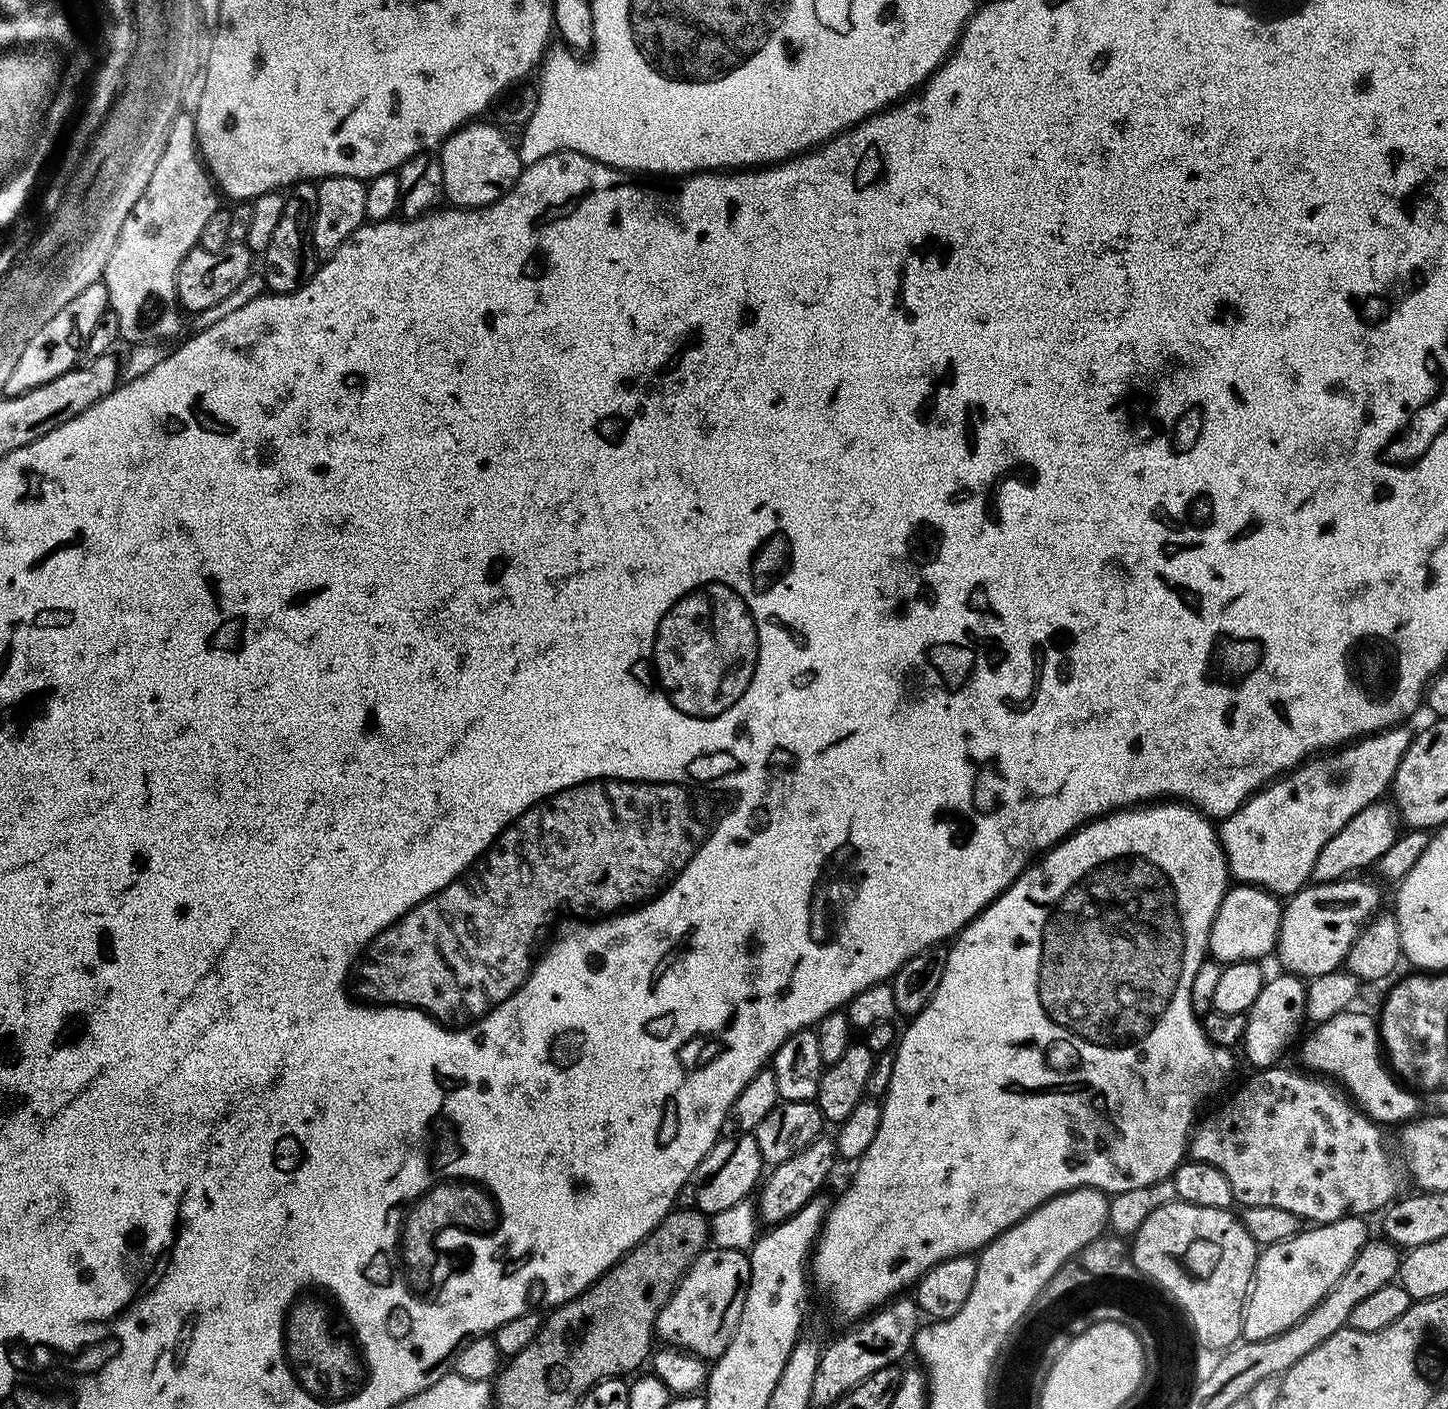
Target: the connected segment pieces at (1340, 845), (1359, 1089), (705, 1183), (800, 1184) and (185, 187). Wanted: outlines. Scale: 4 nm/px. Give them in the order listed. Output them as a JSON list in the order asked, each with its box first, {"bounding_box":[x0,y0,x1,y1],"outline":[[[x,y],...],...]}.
[{"bounding_box":[1312,802,1398,884],"outline":[[[1377,802],[1366,806],[1366,810],[1358,810],[1358,814],[1354,814],[1354,818],[1350,818],[1350,822],[1346,822],[1346,826],[1342,826],[1342,830],[1338,830],[1338,834],[1334,834],[1326,846],[1322,846],[1312,871],[1315,883],[1325,884],[1363,873],[1360,872],[1363,868],[1371,869],[1378,858],[1390,850],[1398,835],[1398,816],[1391,803],[1384,803]]]},{"bounding_box":[1299,1011,1421,1126],"outline":[[[1356,1011],[1339,1012],[1334,1014],[1334,1018],[1315,1025],[1311,1029],[1313,1032],[1299,1041],[1300,1060],[1305,1064],[1301,1065],[1309,1073],[1331,1078],[1339,1084],[1356,1107],[1381,1126],[1400,1126],[1409,1120],[1417,1119],[1421,1111],[1420,1104],[1416,1101],[1417,1093],[1398,1082],[1397,1077],[1390,1071],[1382,1055],[1377,1021],[1373,1017],[1371,1020],[1364,1012]]]},{"bounding_box":[694,1134,766,1217],"outline":[[[728,1134],[716,1141],[714,1147],[702,1158],[696,1168],[694,1181],[697,1188],[697,1204],[699,1211],[709,1217],[734,1206],[738,1202],[749,1199],[757,1191],[766,1165],[758,1150],[758,1142],[752,1134]]]},{"bounding_box":[756,1134,837,1226],"outline":[[[822,1134],[806,1150],[798,1150],[794,1158],[786,1158],[786,1162],[775,1165],[765,1177],[759,1189],[756,1205],[759,1219],[766,1222],[765,1225],[771,1226],[780,1224],[786,1218],[790,1218],[806,1206],[816,1196],[821,1195],[824,1183],[828,1180],[828,1175],[832,1172],[832,1160],[837,1159],[836,1141],[831,1135]]]},{"bounding_box":[102,114,218,343],"outline":[[[179,114],[169,130],[162,158],[154,166],[154,175],[123,223],[118,242],[104,267],[102,282],[108,291],[108,306],[119,318],[123,341],[141,343],[144,335],[140,332],[140,318],[144,304],[175,293],[177,271],[186,254],[197,247],[202,226],[216,212],[216,196],[218,189],[200,155],[196,121],[191,115]]]}]

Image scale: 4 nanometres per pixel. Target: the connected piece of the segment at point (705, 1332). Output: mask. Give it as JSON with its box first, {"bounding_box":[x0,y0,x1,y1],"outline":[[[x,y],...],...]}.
{"bounding_box":[655,1247,752,1362],"outline":[[[705,1247],[681,1278],[666,1306],[662,1306],[656,1319],[655,1335],[659,1339],[661,1336],[665,1345],[682,1348],[705,1362],[719,1358],[738,1326],[738,1318],[742,1318],[742,1302],[746,1302],[752,1273],[748,1257],[748,1252]]]}

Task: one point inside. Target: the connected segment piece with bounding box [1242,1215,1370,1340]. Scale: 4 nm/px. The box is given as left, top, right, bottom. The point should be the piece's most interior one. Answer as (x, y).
(1292, 1276)

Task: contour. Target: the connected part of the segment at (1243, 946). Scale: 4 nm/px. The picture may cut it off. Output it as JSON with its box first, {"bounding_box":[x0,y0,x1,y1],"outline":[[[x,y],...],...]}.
{"bounding_box":[1208,883,1281,965],"outline":[[[1237,883],[1232,887],[1229,887],[1225,891],[1222,902],[1217,904],[1214,918],[1210,921],[1208,929],[1208,952],[1211,959],[1219,962],[1221,965],[1237,964],[1243,960],[1253,962],[1263,961],[1263,956],[1271,957],[1276,947],[1276,939],[1280,933],[1281,901],[1273,893],[1254,884]]]}

